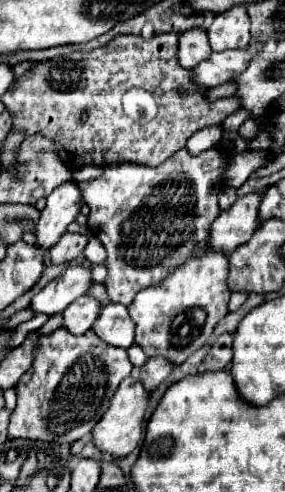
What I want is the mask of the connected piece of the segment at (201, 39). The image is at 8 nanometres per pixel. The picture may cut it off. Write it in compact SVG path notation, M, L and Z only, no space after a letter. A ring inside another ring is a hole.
M192 28L178 38L178 64L182 68L192 68L200 58L208 58L212 54L208 46L208 36L200 28Z

